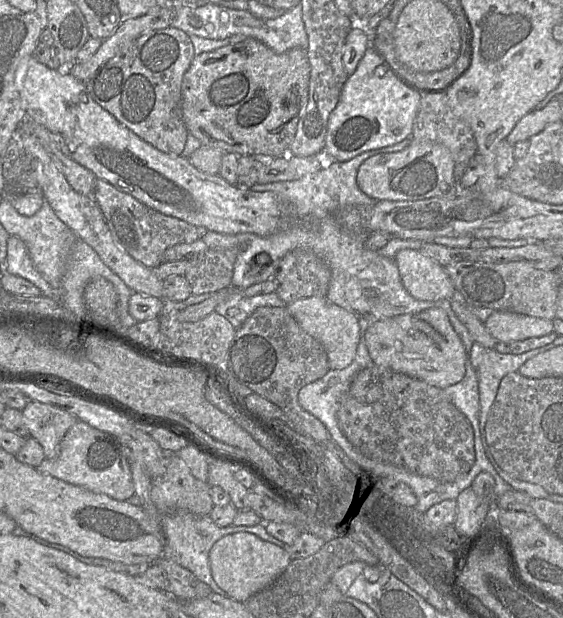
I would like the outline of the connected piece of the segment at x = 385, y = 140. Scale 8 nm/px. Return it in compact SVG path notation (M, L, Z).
M371 38L356 70L347 77L336 107L331 112L325 137L324 150L335 161L348 161L355 156L373 149L387 147L411 137L413 123L422 94L404 85L376 52Z

